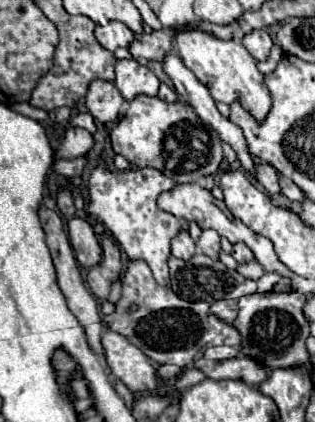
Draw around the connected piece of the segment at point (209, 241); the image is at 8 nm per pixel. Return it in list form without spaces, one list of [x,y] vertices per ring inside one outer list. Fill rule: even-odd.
[[[205,229],[197,241],[197,245],[203,249],[205,255],[217,259],[217,253],[221,251],[221,237],[215,233],[215,229]]]

